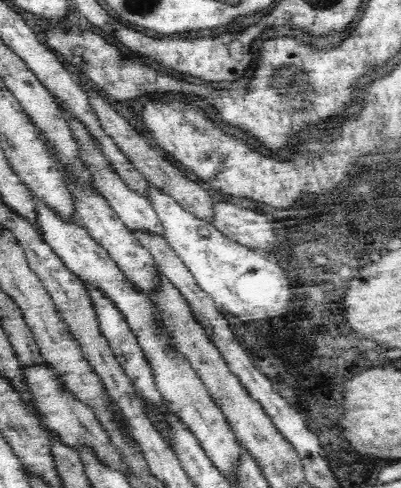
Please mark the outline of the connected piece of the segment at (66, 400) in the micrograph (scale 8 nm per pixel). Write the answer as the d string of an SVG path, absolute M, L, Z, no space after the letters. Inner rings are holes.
M36 366L25 373L25 382L27 383L29 391L35 395L35 401L40 406L42 412L42 426L46 426L48 430L56 430L60 432L60 438L68 443L68 446L74 448L77 442L84 442L88 446L92 446L100 459L107 459L114 465L114 468L120 468L122 472L125 471L125 465L122 464L122 458L117 455L110 446L108 435L105 434L104 429L97 423L96 417L90 408L84 406L80 400L76 399L73 394L62 394L58 392L58 382L56 376L52 376L46 368Z

